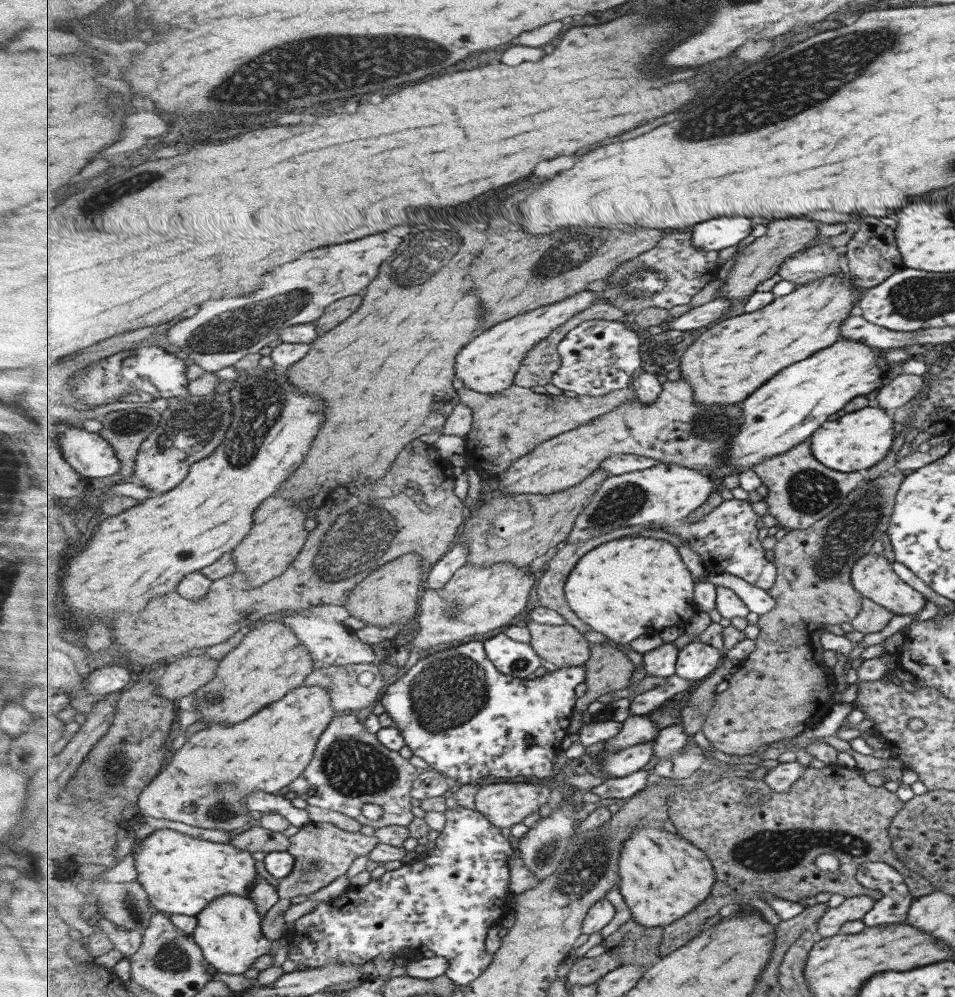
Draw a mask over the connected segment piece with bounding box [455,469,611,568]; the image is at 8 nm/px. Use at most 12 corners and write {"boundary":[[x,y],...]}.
{"boundary":[[611,474],[500,494],[455,544],[468,564],[529,566],[567,541]]}

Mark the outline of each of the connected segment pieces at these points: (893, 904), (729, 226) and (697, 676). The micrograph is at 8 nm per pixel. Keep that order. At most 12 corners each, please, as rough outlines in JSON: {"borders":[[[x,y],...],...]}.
{"borders":[[[865,862],[857,883],[882,892],[862,916],[866,927],[903,923],[907,885],[891,866]],[[713,218],[691,228],[693,246],[715,251],[745,240],[749,218]],[[702,640],[677,656],[677,675],[698,686],[722,652]]]}

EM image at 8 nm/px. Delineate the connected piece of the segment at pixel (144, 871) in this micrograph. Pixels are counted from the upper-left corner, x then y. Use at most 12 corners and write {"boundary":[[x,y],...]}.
{"boundary":[[157,830],[137,852],[155,910],[249,897],[252,852]]}

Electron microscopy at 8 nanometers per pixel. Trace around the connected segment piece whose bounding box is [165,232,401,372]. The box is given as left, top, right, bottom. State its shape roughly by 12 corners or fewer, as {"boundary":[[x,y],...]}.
{"boundary":[[401,238],[303,253],[249,295],[165,327],[185,362],[235,367],[365,292]]}

